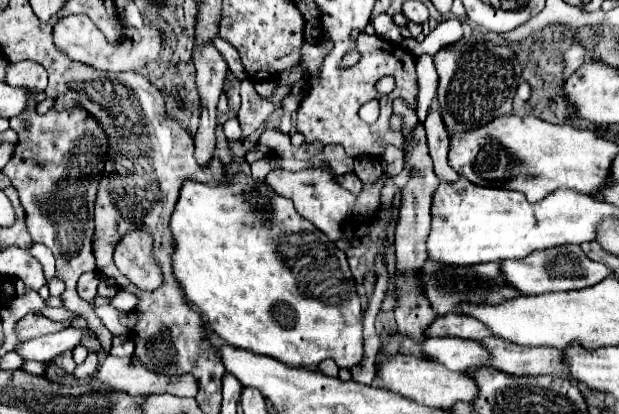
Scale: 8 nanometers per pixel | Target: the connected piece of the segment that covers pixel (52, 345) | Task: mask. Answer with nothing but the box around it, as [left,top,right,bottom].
[18,328,98,362]

